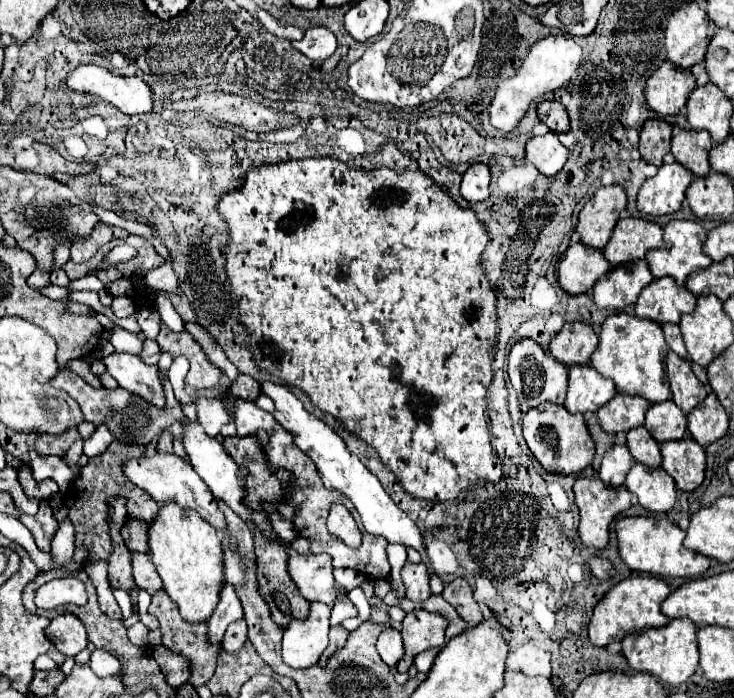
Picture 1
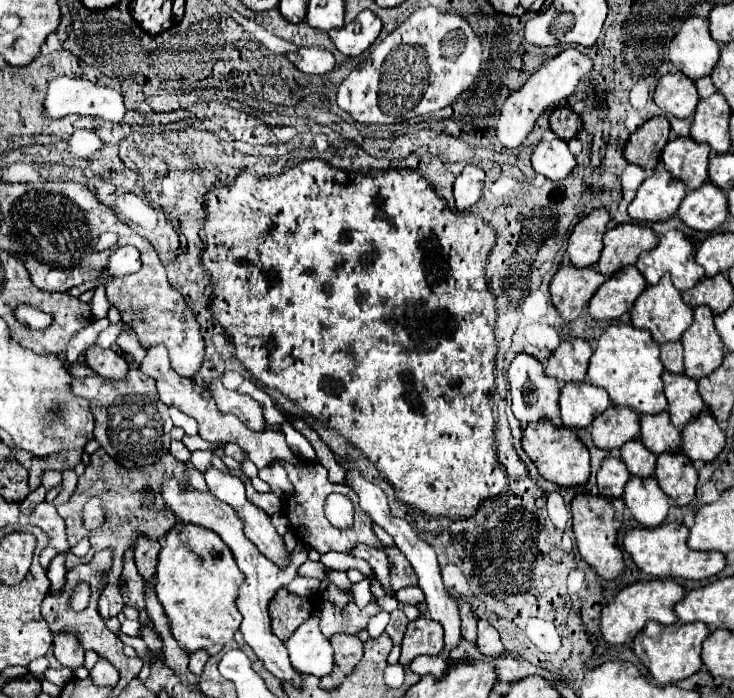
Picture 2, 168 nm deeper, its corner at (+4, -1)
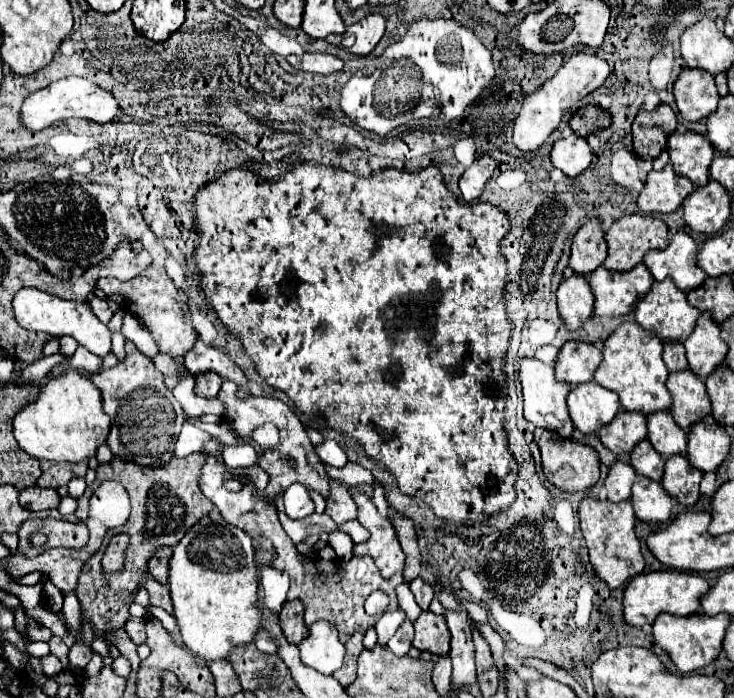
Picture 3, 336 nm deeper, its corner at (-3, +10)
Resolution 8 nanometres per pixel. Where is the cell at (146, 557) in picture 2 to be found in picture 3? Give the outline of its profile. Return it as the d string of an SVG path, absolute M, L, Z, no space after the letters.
M165 545L159 551L155 551L155 555L149 559L149 573L161 581L167 583L167 569L169 569L169 559L171 559L171 547Z

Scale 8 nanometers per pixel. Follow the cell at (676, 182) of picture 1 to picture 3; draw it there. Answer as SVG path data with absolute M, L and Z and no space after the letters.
M665 165L661 171L651 171L647 175L637 207L643 213L673 213L693 189L687 177L677 175L671 165Z

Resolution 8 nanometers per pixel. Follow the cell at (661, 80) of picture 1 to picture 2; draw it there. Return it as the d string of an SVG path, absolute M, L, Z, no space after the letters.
M666 74L654 92L654 102L668 114L676 118L690 118L696 112L700 96L696 92L696 86L692 80L688 80L684 74Z

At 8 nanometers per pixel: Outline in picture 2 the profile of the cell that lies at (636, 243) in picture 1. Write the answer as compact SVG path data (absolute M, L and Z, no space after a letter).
M618 224L604 234L604 250L598 260L598 272L612 276L624 266L636 264L640 252L658 246L658 236L642 224Z

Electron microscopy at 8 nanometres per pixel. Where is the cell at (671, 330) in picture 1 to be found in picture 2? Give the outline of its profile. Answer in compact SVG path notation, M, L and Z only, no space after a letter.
M668 342L668 344L662 344L660 348L662 348L660 360L662 360L662 364L664 364L664 370L666 370L666 372L674 372L674 374L684 372L682 344L680 344L680 342Z

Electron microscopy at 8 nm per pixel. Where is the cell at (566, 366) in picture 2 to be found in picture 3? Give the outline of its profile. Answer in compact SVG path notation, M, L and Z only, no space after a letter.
M567 341L555 363L555 377L571 387L591 381L601 363L601 351L587 341Z

